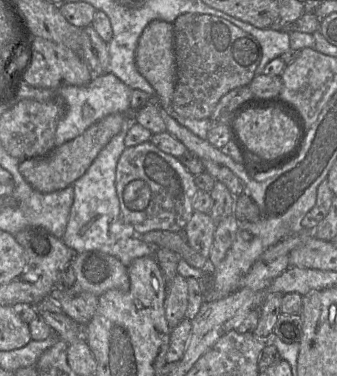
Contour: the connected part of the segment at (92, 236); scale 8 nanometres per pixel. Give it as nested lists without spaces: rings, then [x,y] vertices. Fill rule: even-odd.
[[[127,127],[109,141],[84,175],[73,183],[74,201],[62,241],[77,254],[99,251],[118,258],[128,267],[135,259],[155,256],[155,253],[142,241],[133,226],[124,219],[119,206],[115,174],[118,160],[126,148],[124,145],[126,134]]]

